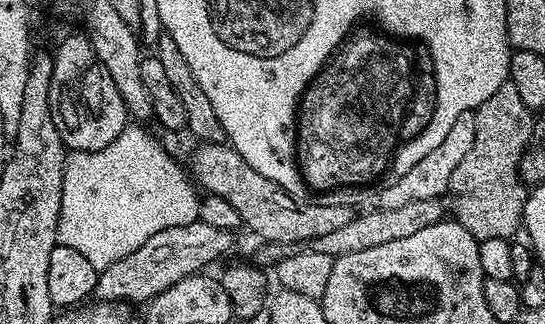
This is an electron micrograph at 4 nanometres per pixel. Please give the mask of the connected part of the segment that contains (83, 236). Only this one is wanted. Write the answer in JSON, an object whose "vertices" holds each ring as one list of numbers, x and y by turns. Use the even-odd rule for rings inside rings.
{"vertices":[[127,124,108,148,75,150,66,155,58,240,63,246,76,248,99,272,136,252,156,232,198,221,200,194,195,183,140,126]]}

